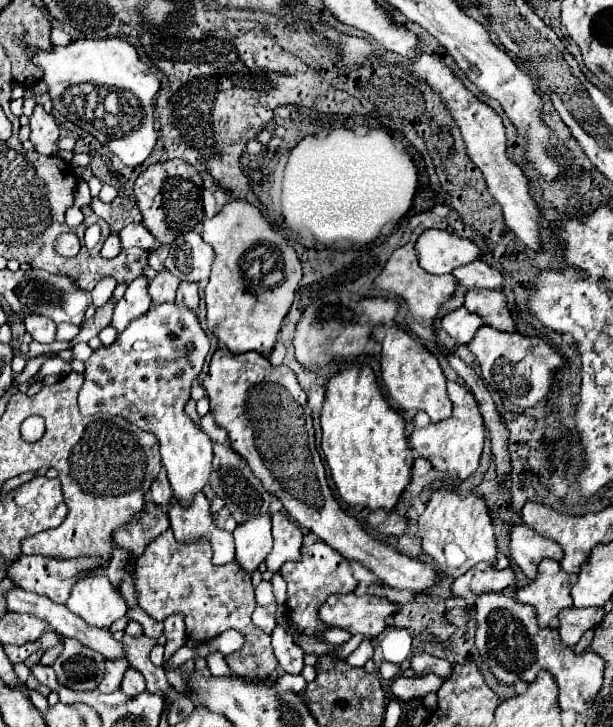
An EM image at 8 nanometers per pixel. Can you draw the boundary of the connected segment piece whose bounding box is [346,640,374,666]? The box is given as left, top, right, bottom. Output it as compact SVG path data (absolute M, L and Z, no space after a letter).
M362 640L362 644L346 658L346 662L350 666L360 666L360 662L366 662L368 658L372 658L372 654L374 654L374 648L372 648L370 640Z

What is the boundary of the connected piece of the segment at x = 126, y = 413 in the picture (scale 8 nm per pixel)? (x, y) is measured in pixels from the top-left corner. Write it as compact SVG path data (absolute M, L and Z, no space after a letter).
M178 304L152 306L144 316L132 320L116 342L94 350L86 360L84 384L78 392L82 416L96 412L122 416L158 436L170 488L178 504L184 506L190 506L194 496L204 490L212 472L212 442L184 414L190 386L198 378L208 352L210 340L192 310Z

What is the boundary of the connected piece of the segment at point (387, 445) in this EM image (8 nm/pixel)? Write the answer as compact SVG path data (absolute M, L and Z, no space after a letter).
M348 366L330 378L322 404L322 450L340 498L348 506L394 510L410 484L414 452L408 446L404 418L380 394L368 366Z

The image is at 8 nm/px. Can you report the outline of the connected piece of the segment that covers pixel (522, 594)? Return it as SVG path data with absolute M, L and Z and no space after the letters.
M542 560L538 564L538 576L518 588L514 598L536 610L538 624L558 628L558 612L572 606L570 588L574 582L576 576L562 572L556 560Z

